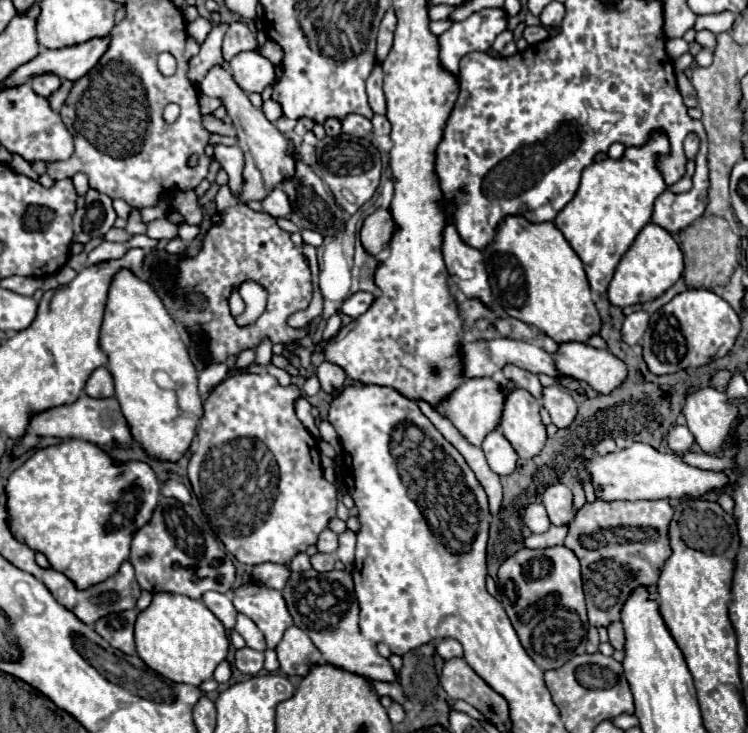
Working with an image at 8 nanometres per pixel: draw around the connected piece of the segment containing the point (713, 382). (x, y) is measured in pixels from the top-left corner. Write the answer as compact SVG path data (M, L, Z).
M724 369L724 371L716 371L716 373L712 375L712 379L708 381L708 385L710 385L710 387L716 387L716 389L720 389L720 391L726 391L730 379L732 379L732 371L726 371L726 369Z

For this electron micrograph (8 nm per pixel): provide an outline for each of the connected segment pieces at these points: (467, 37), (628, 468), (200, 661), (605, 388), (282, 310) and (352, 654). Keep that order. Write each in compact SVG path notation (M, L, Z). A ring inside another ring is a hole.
M482 9L468 19L454 23L440 35L440 61L458 75L458 63L466 53L488 51L494 39L506 29L508 15L502 9Z
M632 443L626 449L620 449L616 453L608 453L604 457L596 457L586 463L586 469L592 473L594 491L604 501L614 499L682 499L692 497L700 499L708 491L720 491L730 485L730 477L722 471L706 471L694 465L688 465L682 455L676 455L672 451L662 453L650 445L644 443Z
M154 593L152 603L136 619L136 651L140 659L174 683L200 685L210 679L228 655L228 635L216 615L198 599L176 593Z
M586 343L560 345L560 351L554 355L554 361L562 373L572 375L572 377L588 383L594 391L598 391L602 395L610 395L614 389L618 389L628 379L628 367L622 359L618 359L614 353L610 353L606 349L596 349L596 347L590 347Z
M238 203L224 213L224 223L212 225L210 241L204 241L200 253L194 259L180 261L180 275L176 281L176 291L186 295L192 303L192 311L180 305L178 299L168 297L172 303L172 315L188 331L206 331L210 337L210 355L214 363L224 361L228 355L238 355L248 347L258 347L258 343L268 337L272 343L290 343L306 335L304 329L292 329L286 319L306 309L312 299L312 279L310 267L302 251L292 243L290 233L276 225L276 219L268 213L256 213L248 205ZM254 279L268 291L268 305L262 317L250 327L238 327L234 317L230 317L228 295L230 287L238 287L242 281Z
M314 569L304 573L292 573L290 581L284 587L284 599L288 605L294 623L308 633L312 643L320 649L326 663L344 667L356 675L362 675L372 681L396 681L396 671L392 669L390 661L382 657L374 643L364 639L358 627L358 603L354 595L354 583L350 571L328 571L318 573Z

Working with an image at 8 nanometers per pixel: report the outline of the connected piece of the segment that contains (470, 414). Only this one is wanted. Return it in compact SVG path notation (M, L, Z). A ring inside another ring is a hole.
M496 377L464 379L464 383L446 401L442 401L440 409L454 423L454 427L466 437L468 443L482 445L484 437L500 425L500 411L504 407L504 399L506 399L508 391L512 391L514 387L516 385L512 381L496 379Z

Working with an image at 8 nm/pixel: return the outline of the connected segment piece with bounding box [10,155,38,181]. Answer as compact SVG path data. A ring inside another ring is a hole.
M14 155L14 159L12 159L12 163L10 163L10 167L16 171L16 173L22 173L22 175L28 175L30 179L34 179L34 181L38 181L38 173L32 169L32 165L28 163L28 161L24 161L20 155Z

